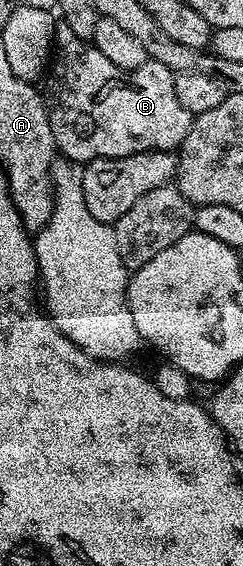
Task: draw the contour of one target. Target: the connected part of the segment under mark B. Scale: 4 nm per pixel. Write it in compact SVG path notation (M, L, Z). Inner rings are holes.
M62 19L55 22L54 44L49 72L45 77L45 100L56 150L66 160L86 163L102 157L124 157L153 151L169 153L183 144L185 135L189 135L193 115L181 107L175 94L175 73L169 67L150 59L136 69L117 67L109 63L109 59L105 59L94 44L77 39Z

